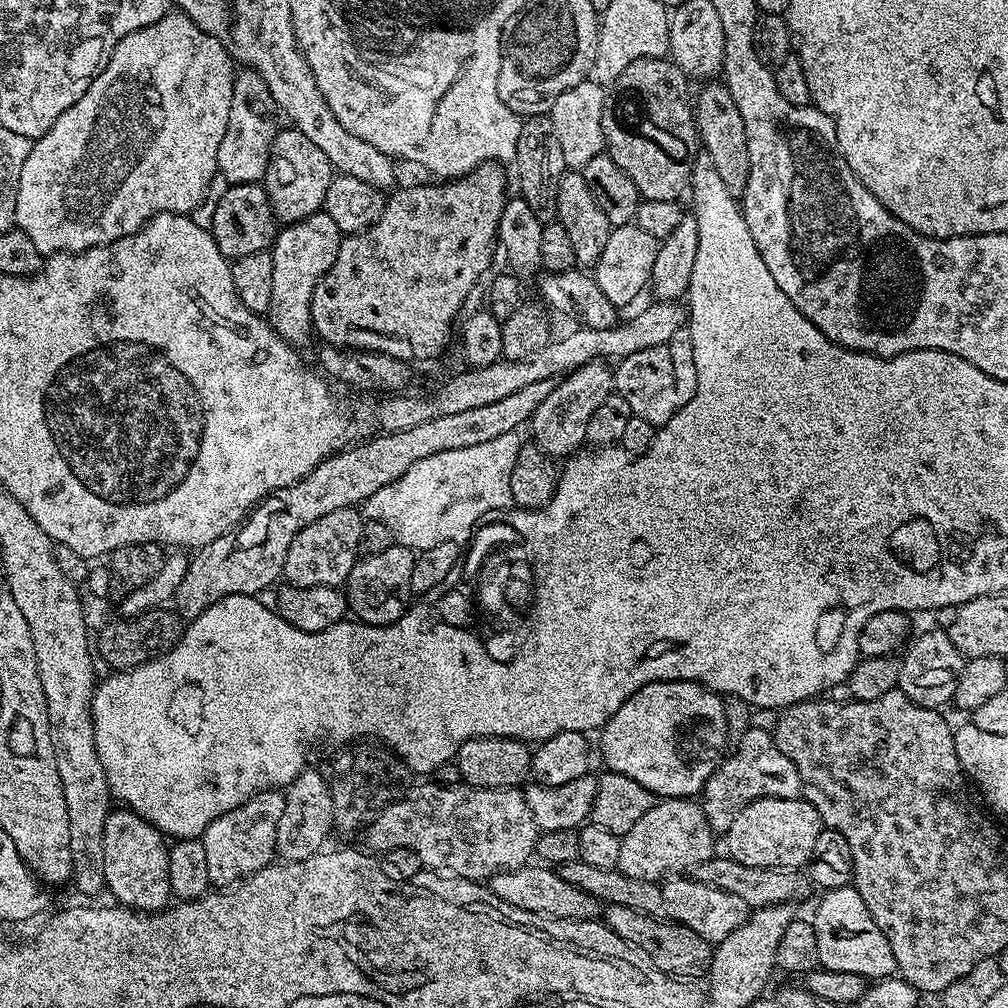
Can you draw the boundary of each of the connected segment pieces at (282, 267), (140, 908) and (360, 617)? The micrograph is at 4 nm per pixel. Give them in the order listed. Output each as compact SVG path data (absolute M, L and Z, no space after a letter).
M318 211L293 224L283 225L272 241L271 254L274 262L274 290L270 293L270 306L266 319L281 338L293 346L301 346L313 339L314 329L310 302L314 286L334 262L340 249L342 234L330 214Z
M127 810L109 811L104 827L104 887L110 893L117 905L132 908L135 912L158 912L170 904L170 858L169 845L166 837L154 826L150 826L137 812Z
M394 542L390 550L382 550L382 554L357 559L346 581L349 613L362 624L392 624L404 615L409 607L408 599L414 596L410 574L414 574L416 558L413 549Z

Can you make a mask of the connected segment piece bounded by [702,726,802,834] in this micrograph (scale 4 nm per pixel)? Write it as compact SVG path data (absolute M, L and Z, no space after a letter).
M749 727L741 744L727 758L721 759L720 767L706 782L702 793L702 807L708 816L713 832L726 834L734 818L750 806L750 802L767 796L797 799L802 793L802 778L798 778L798 766L782 754L776 745L776 737L769 729Z

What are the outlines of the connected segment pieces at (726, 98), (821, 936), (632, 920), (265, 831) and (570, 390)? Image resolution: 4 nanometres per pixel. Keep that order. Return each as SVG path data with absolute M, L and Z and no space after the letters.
M708 82L694 96L694 115L696 117L696 135L703 151L708 153L710 162L714 162L714 170L722 177L722 182L737 198L743 197L746 182L750 178L750 154L746 146L746 125L742 122L742 114L738 110L738 102L730 94L730 90L722 82Z
M849 886L829 888L821 896L824 897L816 908L816 916L811 917L818 934L820 967L858 974L872 982L891 977L896 972L894 950L890 950L886 934L878 930L878 922L874 922L866 902L862 902L862 894L858 894L855 886Z
M607 905L602 912L603 923L618 938L622 938L632 948L639 948L645 956L658 966L660 972L668 976L679 976L681 978L703 977L708 969L712 967L713 945L706 938L694 934L685 924L678 924L668 918L657 918L647 916L638 910L630 910L630 906Z
M283 791L259 792L242 806L214 818L214 822L210 822L204 828L202 839L206 850L209 885L227 890L273 863L276 856L278 818L282 818L283 809Z
M599 359L575 368L567 376L557 379L554 391L546 397L546 402L534 410L530 421L531 439L547 456L571 457L585 443L586 422L590 422L594 410L598 410L598 406L602 406L602 402L606 402L606 398L614 392L614 372L607 366L603 359Z

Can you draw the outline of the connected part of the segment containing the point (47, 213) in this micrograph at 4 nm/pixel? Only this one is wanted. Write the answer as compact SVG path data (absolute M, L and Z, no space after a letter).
M179 10L169 11L168 15L163 16L158 22L134 30L134 34L126 34L126 38L122 38L122 42L114 46L106 70L102 70L88 82L86 94L82 94L82 98L78 98L78 102L70 106L70 110L66 110L56 119L48 133L33 143L18 180L15 227L27 234L30 242L38 246L41 254L85 252L134 234L145 222L153 220L163 212L191 214L205 200L211 180L218 174L216 159L218 146L222 146L222 134L226 134L226 118L230 118L233 75L234 61L231 54L225 50L224 43L208 34Z

